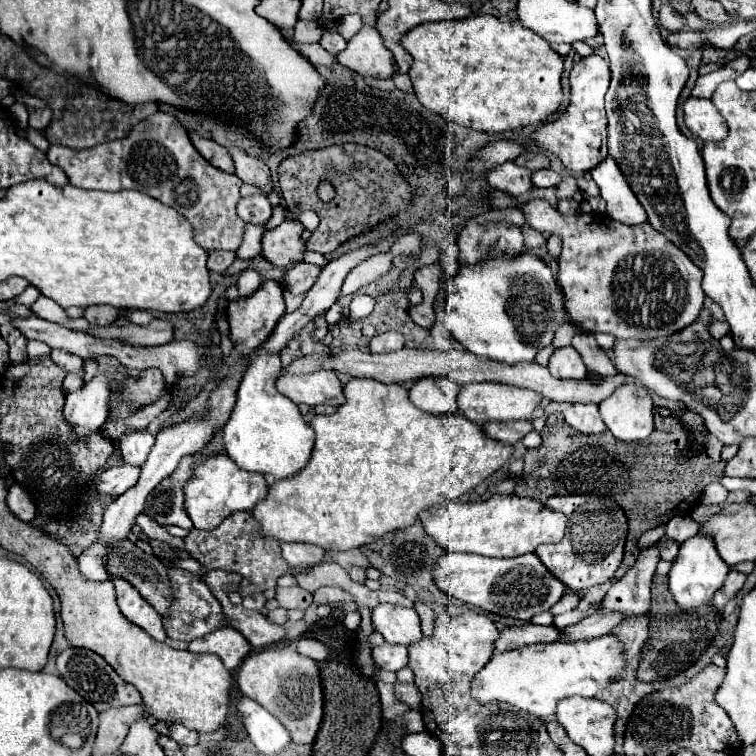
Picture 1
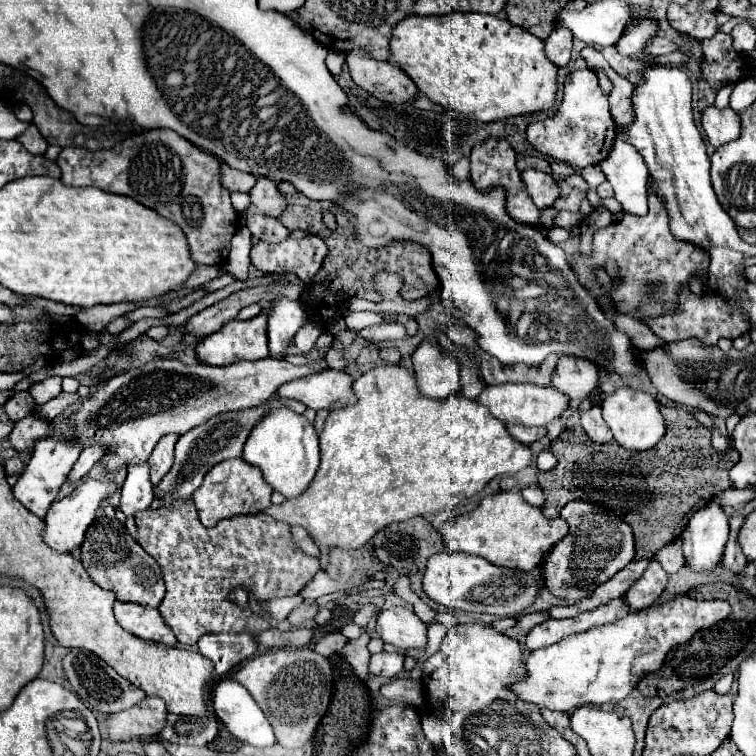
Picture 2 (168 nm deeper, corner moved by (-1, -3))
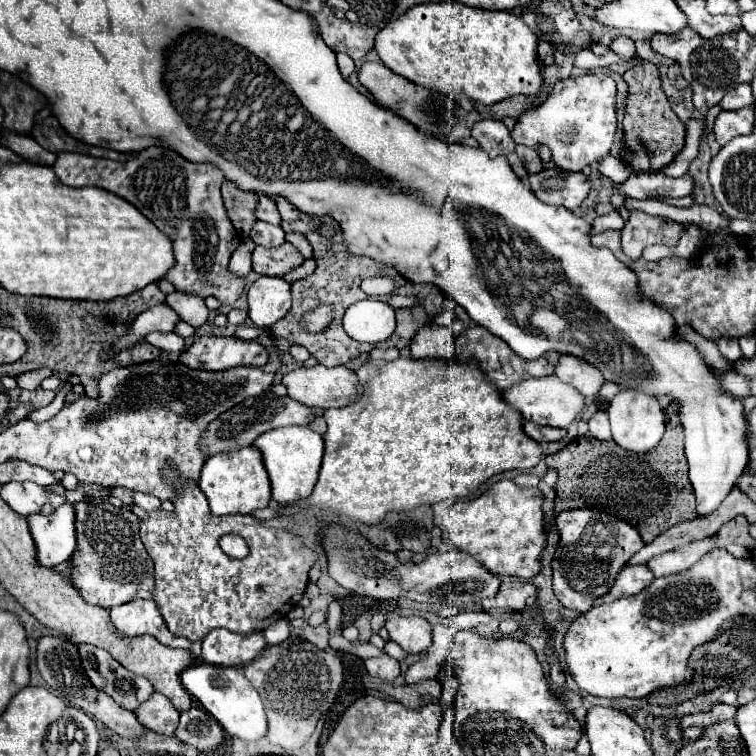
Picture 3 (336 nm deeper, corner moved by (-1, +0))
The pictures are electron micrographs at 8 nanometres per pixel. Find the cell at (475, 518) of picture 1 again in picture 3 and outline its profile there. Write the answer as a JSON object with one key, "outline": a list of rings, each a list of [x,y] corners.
{"outline":[[[503,479],[491,485],[481,497],[453,503],[441,517],[440,529],[459,549],[471,553],[495,575],[531,579],[541,569],[541,553],[547,545],[543,531],[543,497],[537,487],[517,487]]]}

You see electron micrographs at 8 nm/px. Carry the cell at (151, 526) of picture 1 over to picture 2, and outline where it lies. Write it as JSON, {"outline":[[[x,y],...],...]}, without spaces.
{"outline":[[[135,464],[127,470],[127,480],[121,488],[119,508],[125,516],[135,516],[135,512],[149,508],[153,502],[153,486],[149,480],[149,464]]]}

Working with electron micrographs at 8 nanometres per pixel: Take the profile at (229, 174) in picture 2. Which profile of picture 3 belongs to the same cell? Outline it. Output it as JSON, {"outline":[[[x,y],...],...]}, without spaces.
{"outline":[[[225,181],[221,187],[221,195],[223,195],[223,203],[225,209],[229,213],[229,219],[233,221],[235,229],[247,237],[251,225],[257,221],[253,215],[253,209],[257,205],[259,195],[249,193],[249,191],[239,191],[239,187],[235,187],[235,183]]]}

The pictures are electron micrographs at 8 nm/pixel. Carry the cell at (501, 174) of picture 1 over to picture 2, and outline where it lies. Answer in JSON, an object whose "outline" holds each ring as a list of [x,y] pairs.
{"outline":[[[525,170],[523,182],[525,182],[525,188],[527,188],[531,200],[535,202],[535,206],[539,210],[551,208],[555,204],[555,200],[559,198],[559,186],[557,186],[557,180],[553,178],[553,174],[545,174],[539,170]]]}

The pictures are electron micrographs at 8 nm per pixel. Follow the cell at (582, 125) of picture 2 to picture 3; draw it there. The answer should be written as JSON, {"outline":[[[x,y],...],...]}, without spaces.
{"outline":[[[583,73],[557,81],[551,95],[539,107],[527,109],[511,131],[515,143],[535,147],[537,143],[549,145],[553,163],[563,171],[583,171],[583,167],[603,159],[613,143],[617,131],[615,115],[615,81],[603,73]]]}

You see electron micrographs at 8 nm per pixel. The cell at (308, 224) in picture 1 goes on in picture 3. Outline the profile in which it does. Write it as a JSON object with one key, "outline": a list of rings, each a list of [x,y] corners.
{"outline":[[[255,221],[255,225],[249,231],[249,237],[261,247],[279,247],[285,241],[285,231],[271,223]]]}

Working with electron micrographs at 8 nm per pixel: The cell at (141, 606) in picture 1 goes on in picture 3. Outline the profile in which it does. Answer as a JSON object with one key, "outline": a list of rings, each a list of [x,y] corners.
{"outline":[[[135,599],[131,603],[111,609],[111,621],[123,635],[153,635],[157,641],[169,647],[189,647],[191,643],[183,637],[173,635],[155,601]]]}

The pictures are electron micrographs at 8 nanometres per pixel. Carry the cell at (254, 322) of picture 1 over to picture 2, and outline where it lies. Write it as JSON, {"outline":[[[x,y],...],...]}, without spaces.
{"outline":[[[259,314],[251,320],[233,320],[225,324],[219,332],[205,336],[197,348],[195,348],[197,360],[209,366],[227,366],[241,360],[263,360],[269,358],[269,346],[267,346],[267,320],[265,314]]]}

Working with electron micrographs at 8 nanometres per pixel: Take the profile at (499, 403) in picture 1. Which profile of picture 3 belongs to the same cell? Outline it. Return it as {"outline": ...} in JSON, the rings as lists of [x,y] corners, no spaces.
{"outline":[[[555,375],[543,377],[543,379],[527,379],[523,383],[517,383],[515,387],[507,387],[501,391],[501,397],[517,411],[521,411],[525,421],[549,425],[549,427],[567,427],[583,409],[583,395],[575,391],[575,387],[567,383],[559,383]]]}

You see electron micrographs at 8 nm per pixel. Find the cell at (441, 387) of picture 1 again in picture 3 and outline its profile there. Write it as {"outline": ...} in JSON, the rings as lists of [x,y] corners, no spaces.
{"outline":[[[427,323],[413,337],[411,345],[413,359],[437,359],[443,363],[451,363],[455,359],[455,339],[449,327]]]}

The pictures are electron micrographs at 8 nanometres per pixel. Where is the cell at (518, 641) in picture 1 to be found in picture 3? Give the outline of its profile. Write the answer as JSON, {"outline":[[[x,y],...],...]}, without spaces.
{"outline":[[[645,565],[623,567],[621,573],[617,575],[617,579],[615,579],[615,585],[611,587],[611,591],[607,595],[599,597],[593,607],[605,605],[605,603],[613,603],[613,601],[623,599],[623,597],[637,595],[639,591],[643,591],[645,587],[649,587],[651,581],[653,581],[653,573]]]}

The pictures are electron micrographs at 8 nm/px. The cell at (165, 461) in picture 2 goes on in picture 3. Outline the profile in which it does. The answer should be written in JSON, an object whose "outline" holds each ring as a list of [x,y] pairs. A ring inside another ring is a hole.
{"outline":[[[173,465],[163,467],[163,479],[177,489],[173,499],[175,511],[151,511],[145,519],[139,521],[139,535],[155,563],[155,597],[153,601],[159,605],[161,615],[171,633],[179,637],[187,637],[189,641],[201,641],[211,629],[225,627],[235,633],[247,631],[263,631],[277,619],[285,617],[297,603],[301,601],[307,581],[309,569],[317,561],[317,553],[303,543],[303,539],[287,529],[265,527],[253,515],[221,515],[215,517],[209,511],[207,499],[197,483],[181,479],[175,473]],[[223,535],[239,535],[245,539],[249,547],[249,555],[245,559],[233,559],[225,555],[219,547],[219,539]]]}

